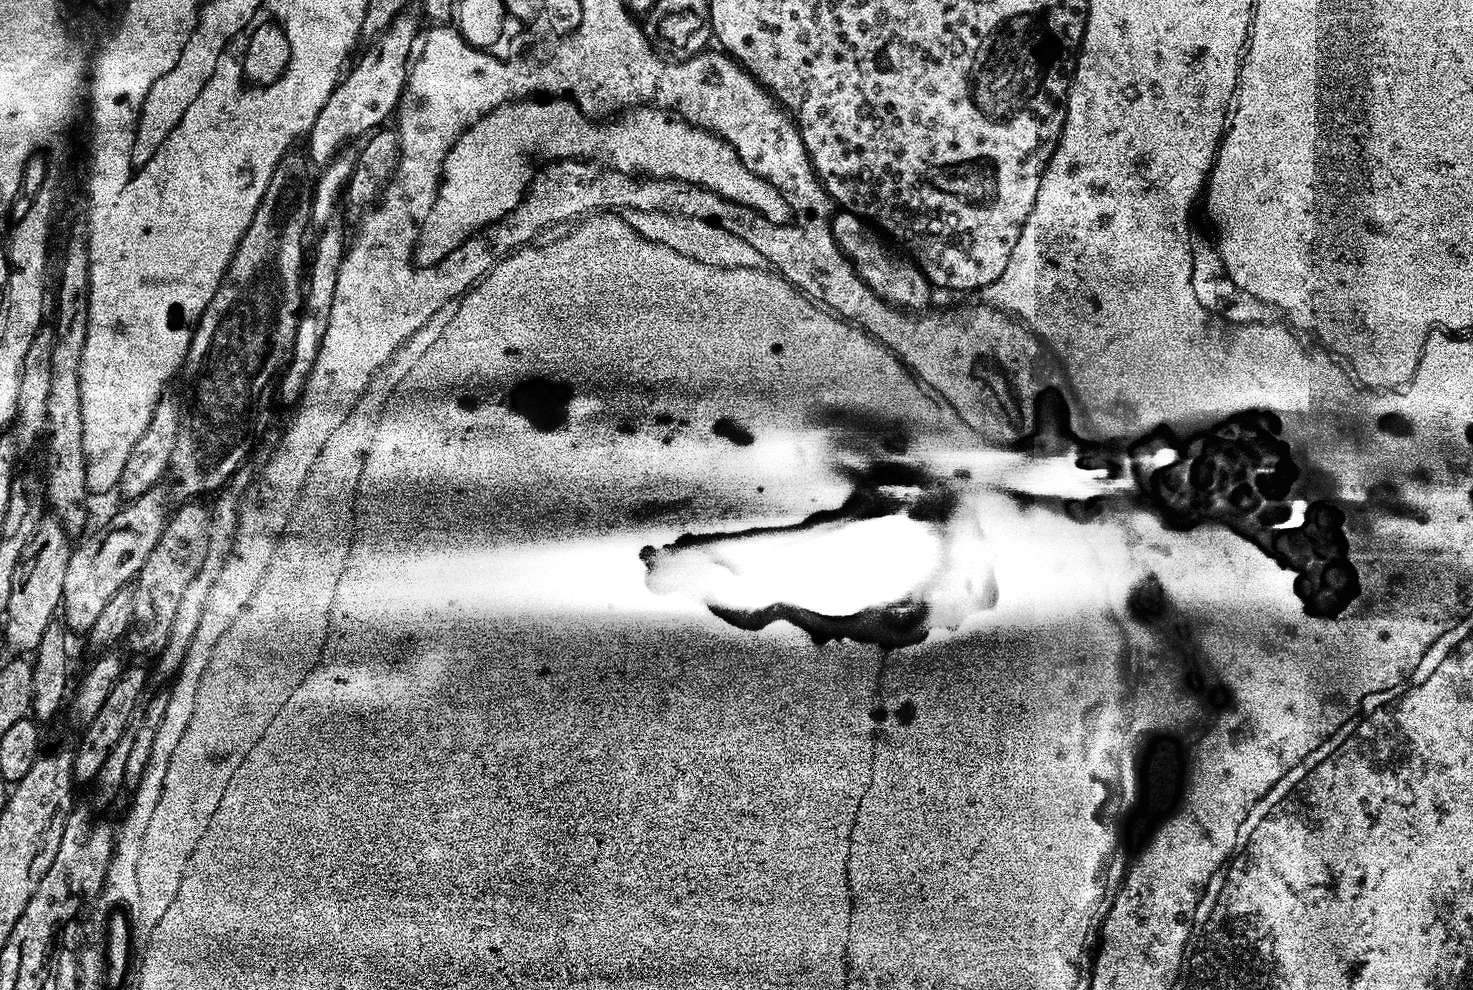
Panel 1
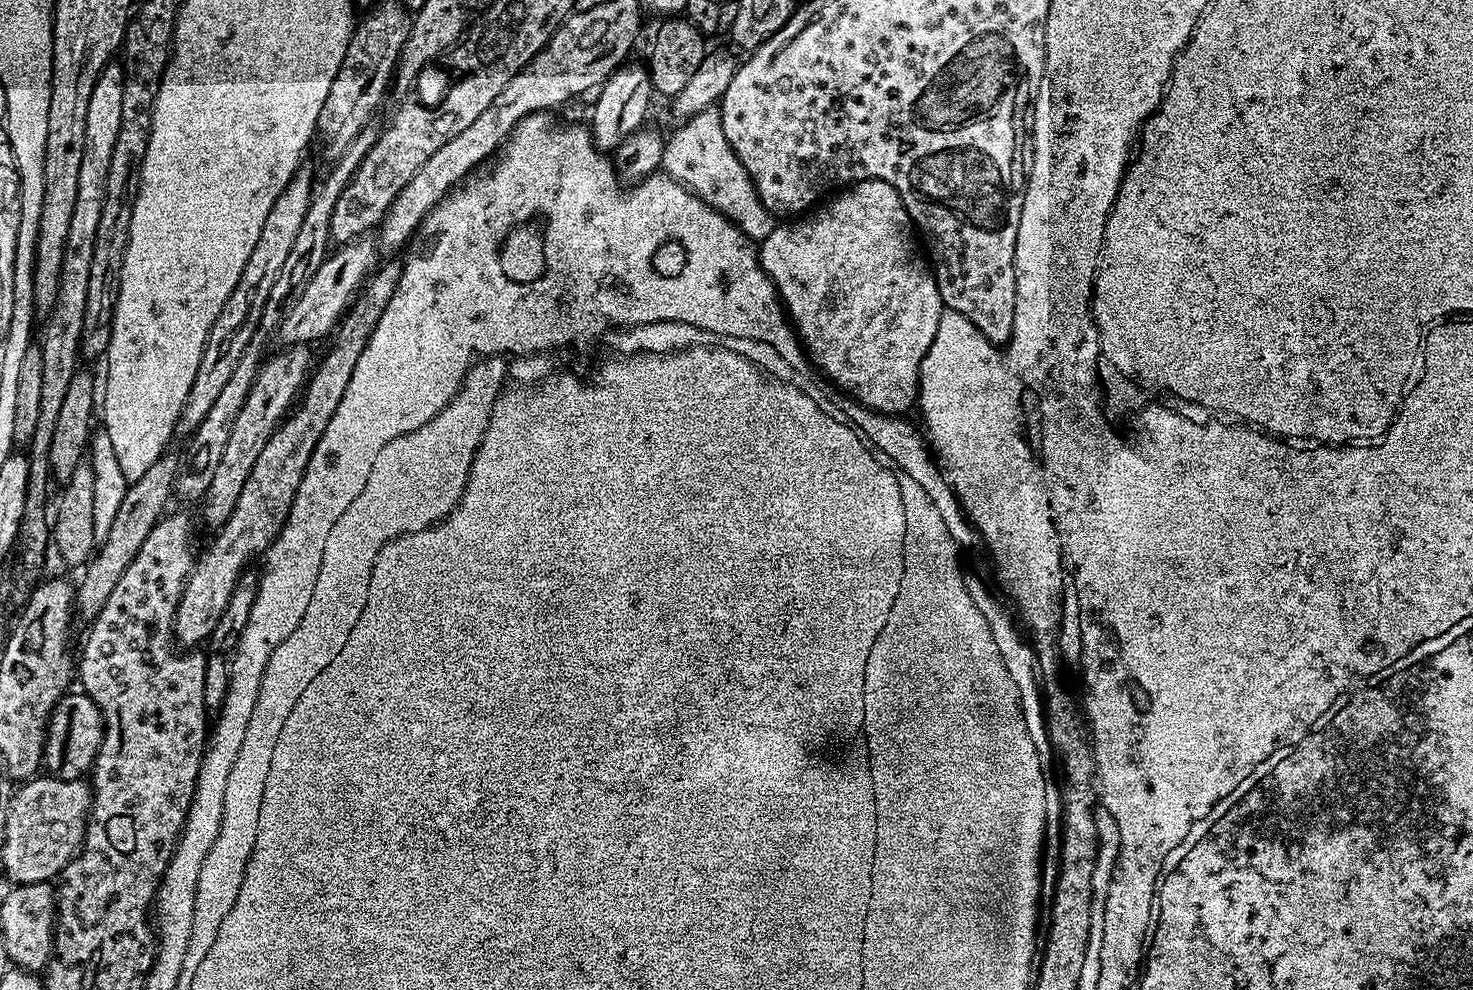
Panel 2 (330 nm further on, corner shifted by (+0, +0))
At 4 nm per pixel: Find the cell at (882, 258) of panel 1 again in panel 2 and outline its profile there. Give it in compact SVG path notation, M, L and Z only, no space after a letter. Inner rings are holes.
M857 180L855 184L837 191L835 195L828 199L825 199L819 206L813 207L807 214L801 215L791 222L777 223L773 233L765 240L759 241L760 264L764 267L764 273L772 279L772 285L774 285L776 293L780 296L781 305L809 361L835 387L851 396L862 406L866 406L875 412L882 412L885 416L900 416L907 413L904 411L911 404L913 407L917 403L920 395L922 358L926 358L926 350L930 350L930 342L934 342L934 334L938 334L940 316L946 310L942 298L938 294L936 277L925 253L922 251L921 241L914 231L914 225L908 217L906 206L902 202L898 190L894 190L894 186L890 186L890 182L885 180Z

